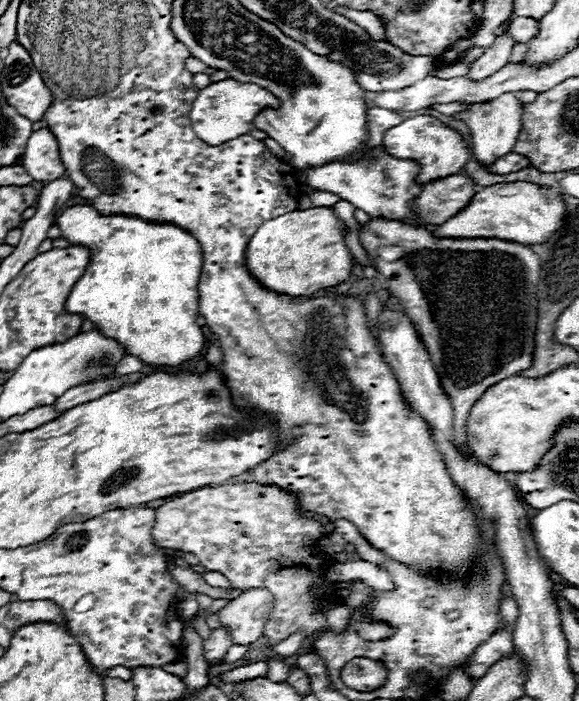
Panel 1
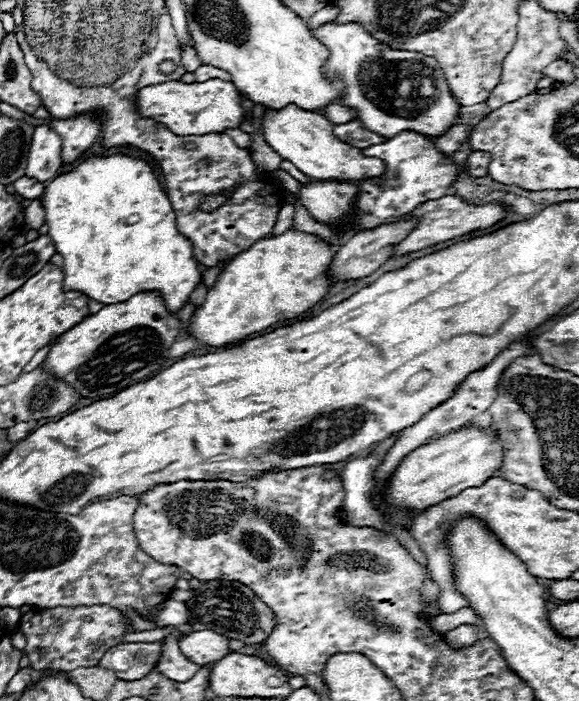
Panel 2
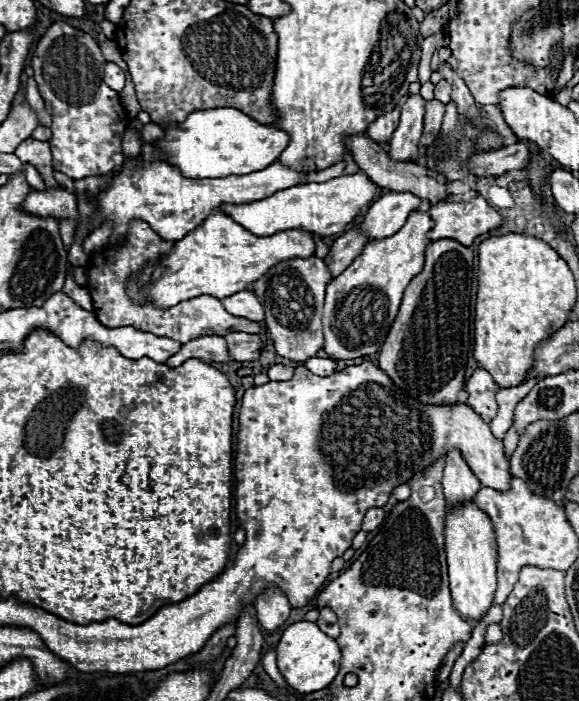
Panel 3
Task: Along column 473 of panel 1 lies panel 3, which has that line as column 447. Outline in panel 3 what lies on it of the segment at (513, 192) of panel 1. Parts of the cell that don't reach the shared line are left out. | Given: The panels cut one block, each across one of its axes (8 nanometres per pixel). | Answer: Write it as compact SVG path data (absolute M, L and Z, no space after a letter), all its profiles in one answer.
M474 190L466 192L466 194L452 194L448 196L444 202L440 204L434 204L430 206L428 210L430 218L434 220L434 228L428 232L428 238L430 240L442 240L442 238L454 238L456 242L464 244L464 246L470 246L474 242L476 236L484 234L484 232L490 232L494 228L500 228L502 224L502 216Z

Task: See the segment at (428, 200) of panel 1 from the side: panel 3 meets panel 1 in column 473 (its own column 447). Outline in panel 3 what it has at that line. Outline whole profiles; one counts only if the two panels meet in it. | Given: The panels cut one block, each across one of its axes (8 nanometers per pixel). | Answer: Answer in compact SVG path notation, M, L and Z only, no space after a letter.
M366 134L348 136L348 140L344 140L344 144L346 144L346 150L350 152L350 156L354 158L354 162L358 164L358 168L362 172L366 172L366 176L382 188L388 188L392 192L412 192L414 196L420 196L428 204L436 204L436 200L444 200L444 196L450 196L450 192L448 192L450 180L446 180L442 174L438 174L426 166L420 166L416 162L392 162L388 152L384 152L378 146L378 142L370 140Z

